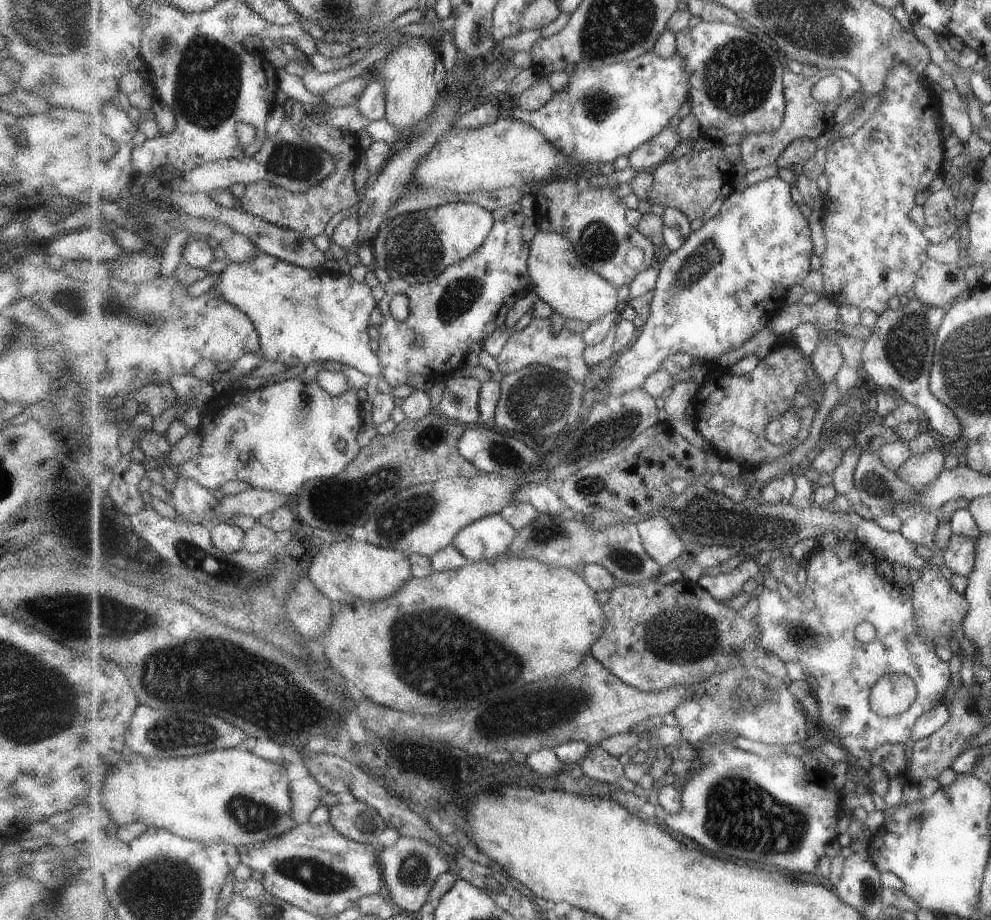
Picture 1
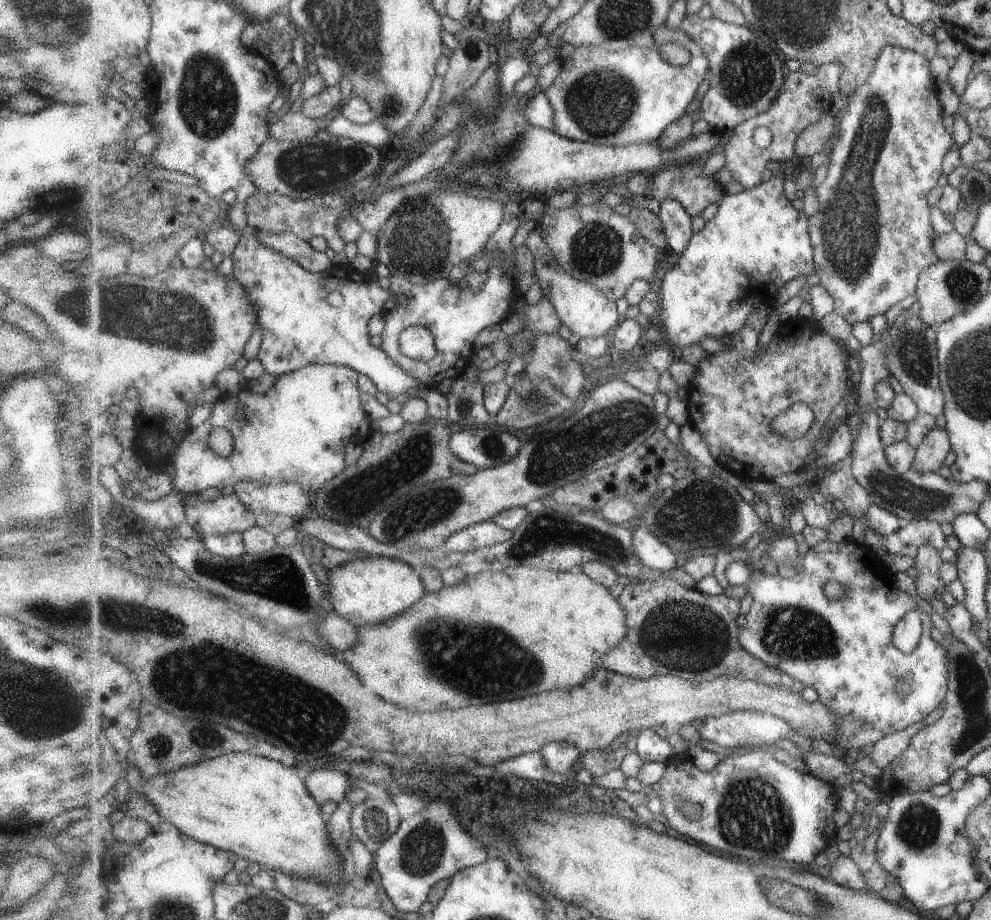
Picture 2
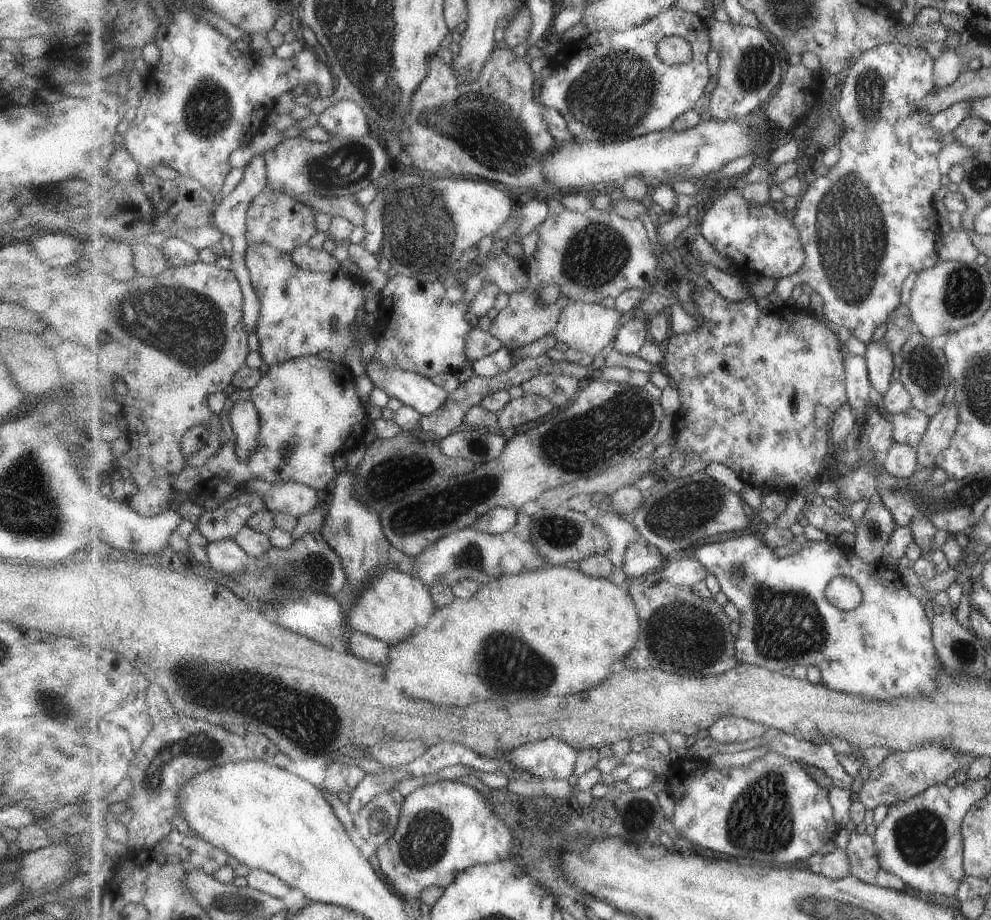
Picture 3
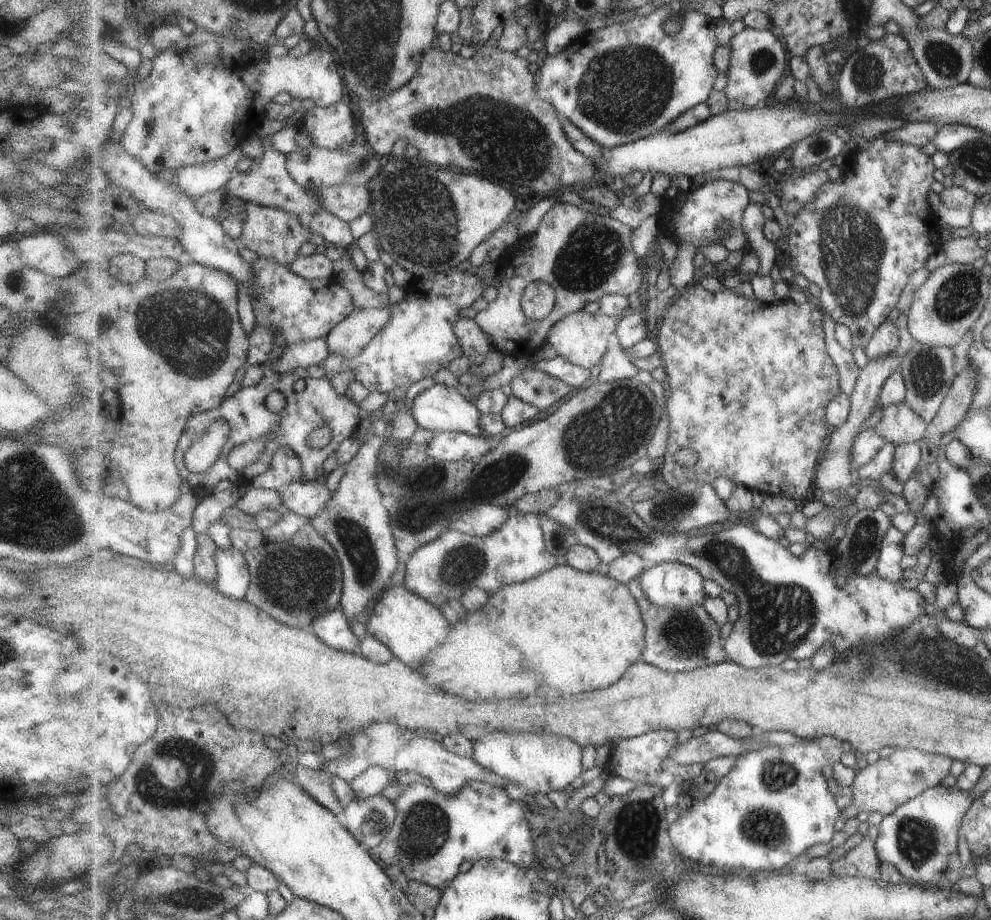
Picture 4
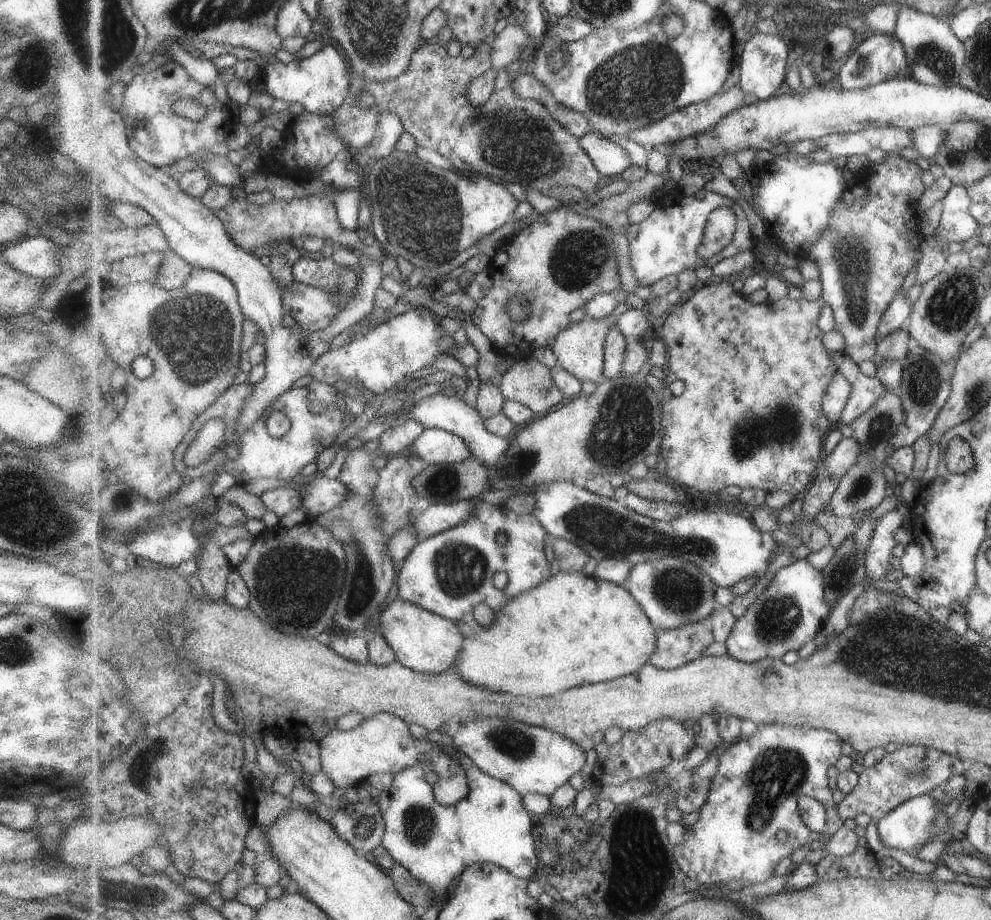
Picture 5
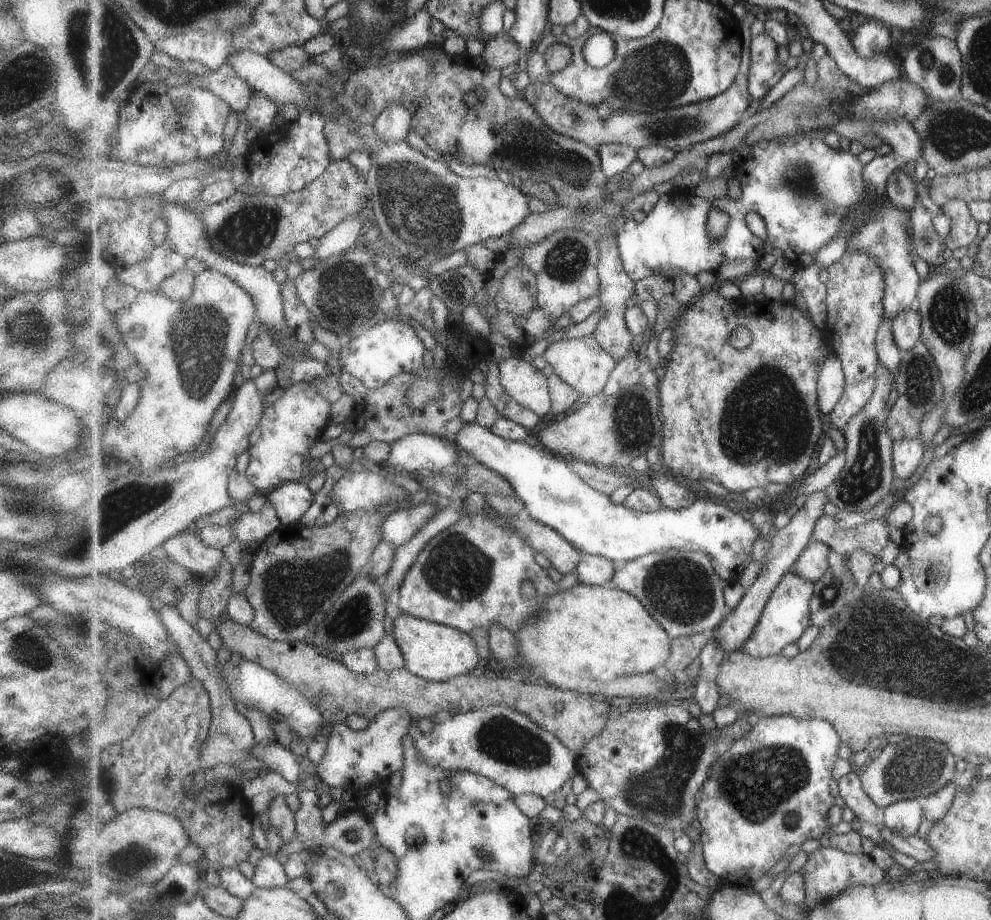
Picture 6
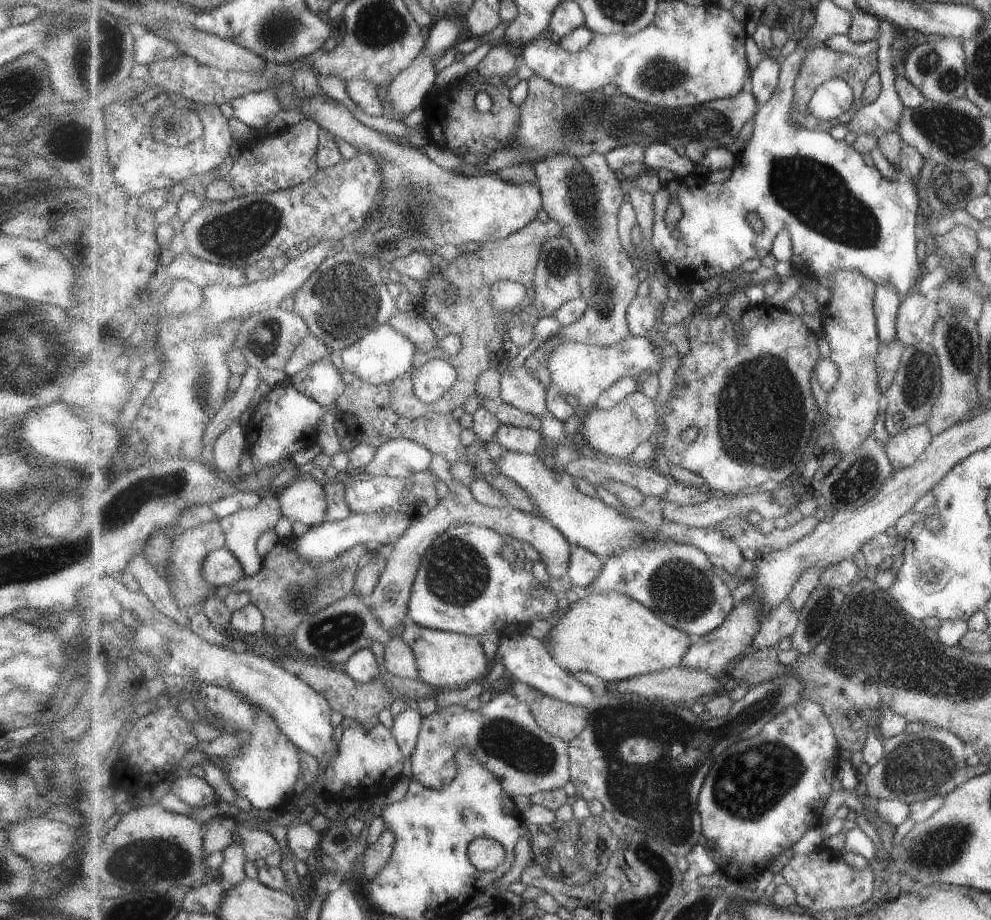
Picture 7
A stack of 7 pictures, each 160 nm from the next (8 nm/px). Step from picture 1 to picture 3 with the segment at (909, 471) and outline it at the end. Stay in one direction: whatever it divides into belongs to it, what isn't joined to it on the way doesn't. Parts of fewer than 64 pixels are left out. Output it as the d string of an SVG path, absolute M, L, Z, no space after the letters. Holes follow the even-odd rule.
M955 402L943 407L928 424L921 444L918 446L919 468L936 462L937 457L951 444L958 427L958 408Z

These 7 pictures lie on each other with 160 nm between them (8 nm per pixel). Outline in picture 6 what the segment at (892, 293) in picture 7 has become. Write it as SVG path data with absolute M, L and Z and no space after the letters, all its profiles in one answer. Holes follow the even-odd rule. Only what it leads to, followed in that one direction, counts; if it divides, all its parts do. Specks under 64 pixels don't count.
M885 316L884 323L878 330L877 351L880 367L887 369L892 375L896 376L906 351L897 346L893 336L893 325L894 320Z

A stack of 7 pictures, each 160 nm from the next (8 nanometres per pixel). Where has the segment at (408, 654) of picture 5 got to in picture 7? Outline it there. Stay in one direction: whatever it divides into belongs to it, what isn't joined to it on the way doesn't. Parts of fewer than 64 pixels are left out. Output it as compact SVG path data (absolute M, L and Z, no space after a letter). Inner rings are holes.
M415 623L403 630L403 640L411 646L419 669L418 678L438 691L469 691L469 684L481 680L489 670L489 657L479 637L456 632L438 631Z

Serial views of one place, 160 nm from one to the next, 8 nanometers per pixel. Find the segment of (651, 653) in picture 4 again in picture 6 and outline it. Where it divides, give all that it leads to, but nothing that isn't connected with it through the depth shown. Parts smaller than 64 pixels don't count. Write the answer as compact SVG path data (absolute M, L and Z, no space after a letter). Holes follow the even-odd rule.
M705 631L694 635L672 639L670 657L664 662L663 669L675 674L682 672L702 654L703 647L714 637L714 631Z

